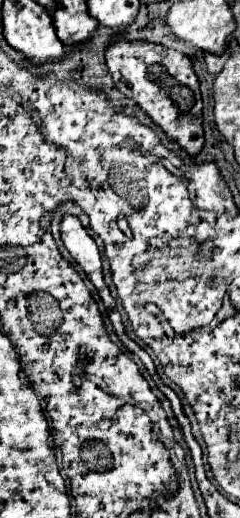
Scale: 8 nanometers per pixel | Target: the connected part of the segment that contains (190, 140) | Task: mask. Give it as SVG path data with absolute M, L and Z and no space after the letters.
M116 41L106 49L106 65L118 91L134 99L164 133L182 145L188 155L200 153L204 145L202 129L202 93L200 81L186 53L150 43L150 41Z

